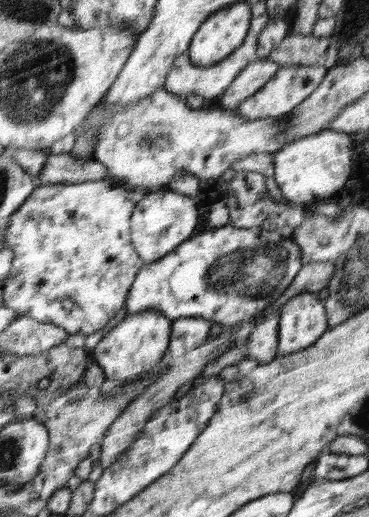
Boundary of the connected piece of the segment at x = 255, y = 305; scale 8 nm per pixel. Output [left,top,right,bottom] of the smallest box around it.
[127,224,304,328]

